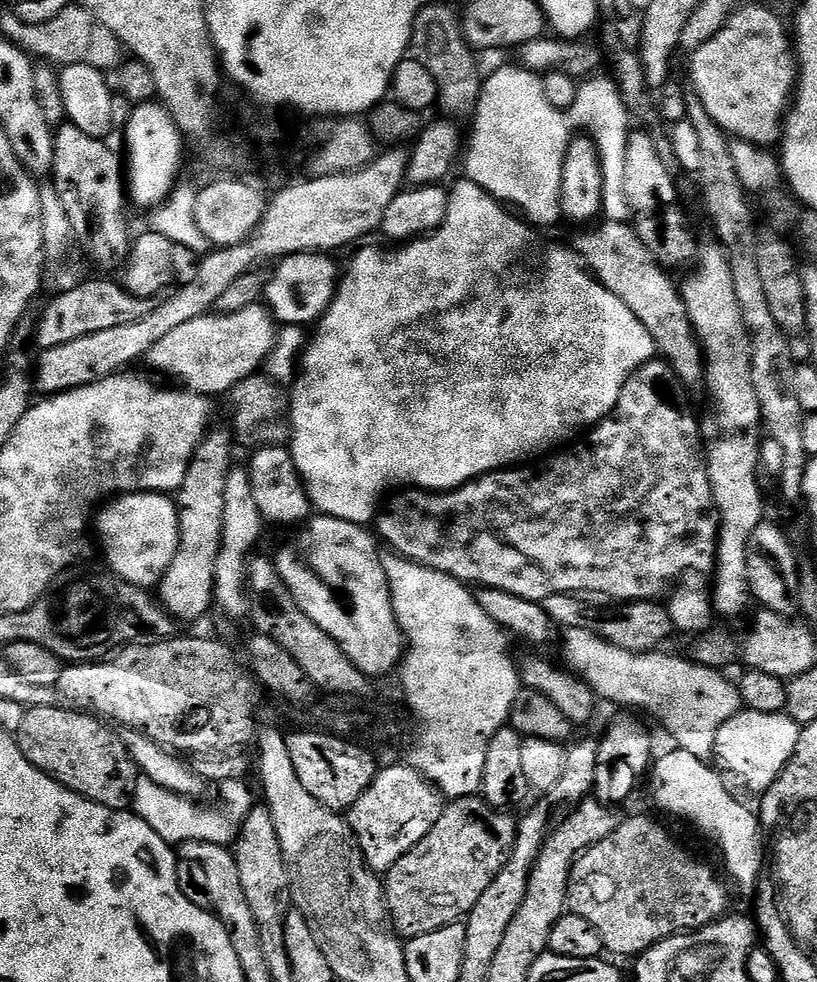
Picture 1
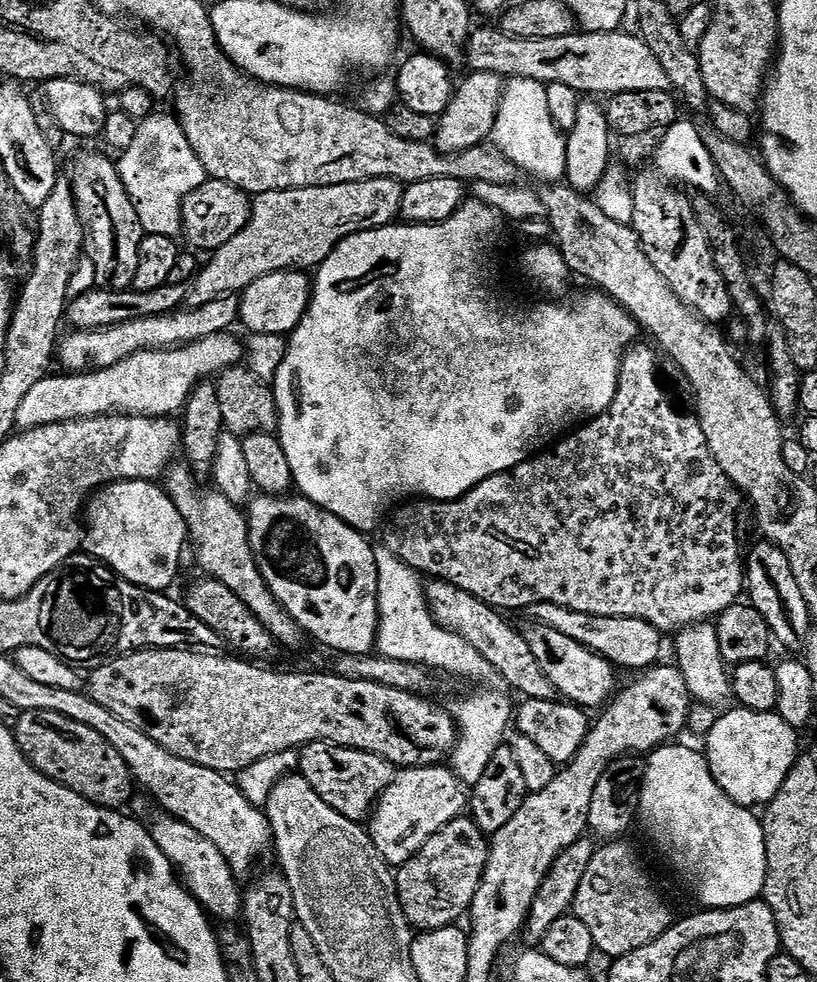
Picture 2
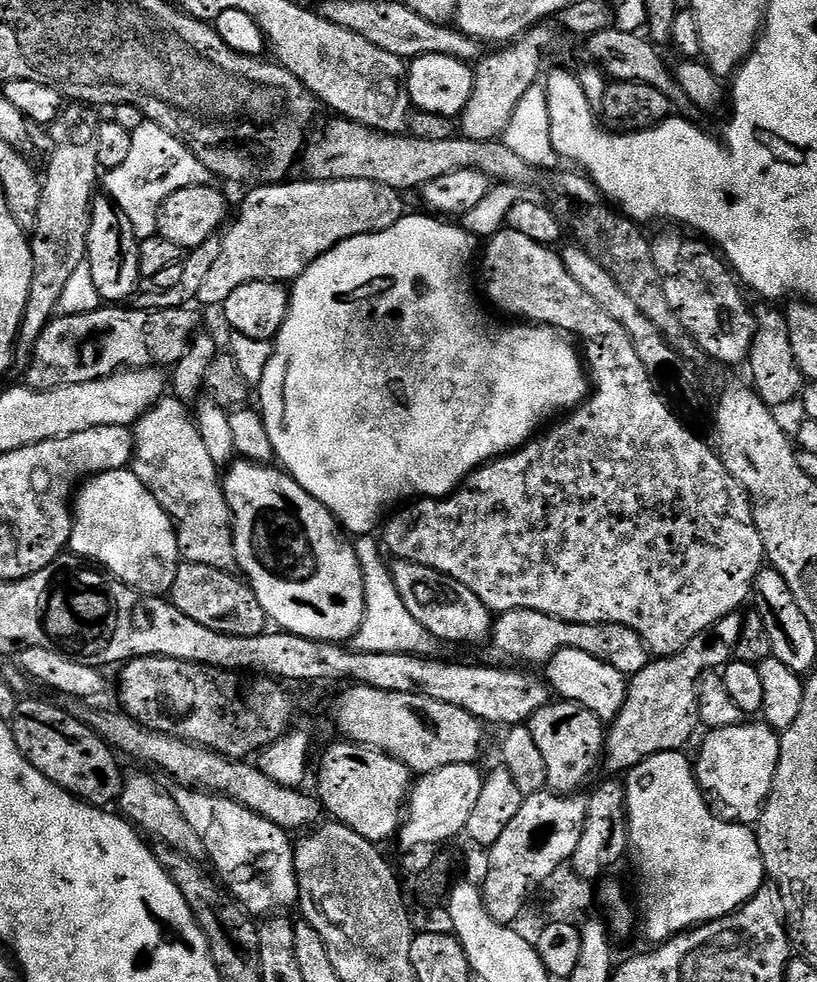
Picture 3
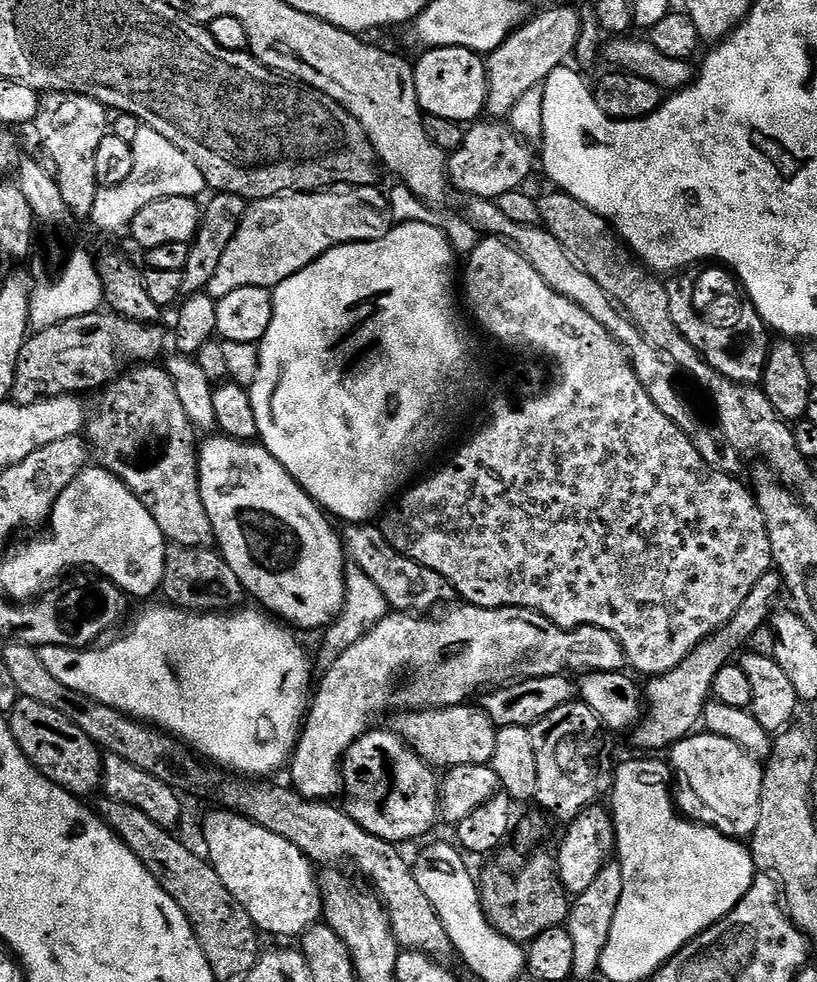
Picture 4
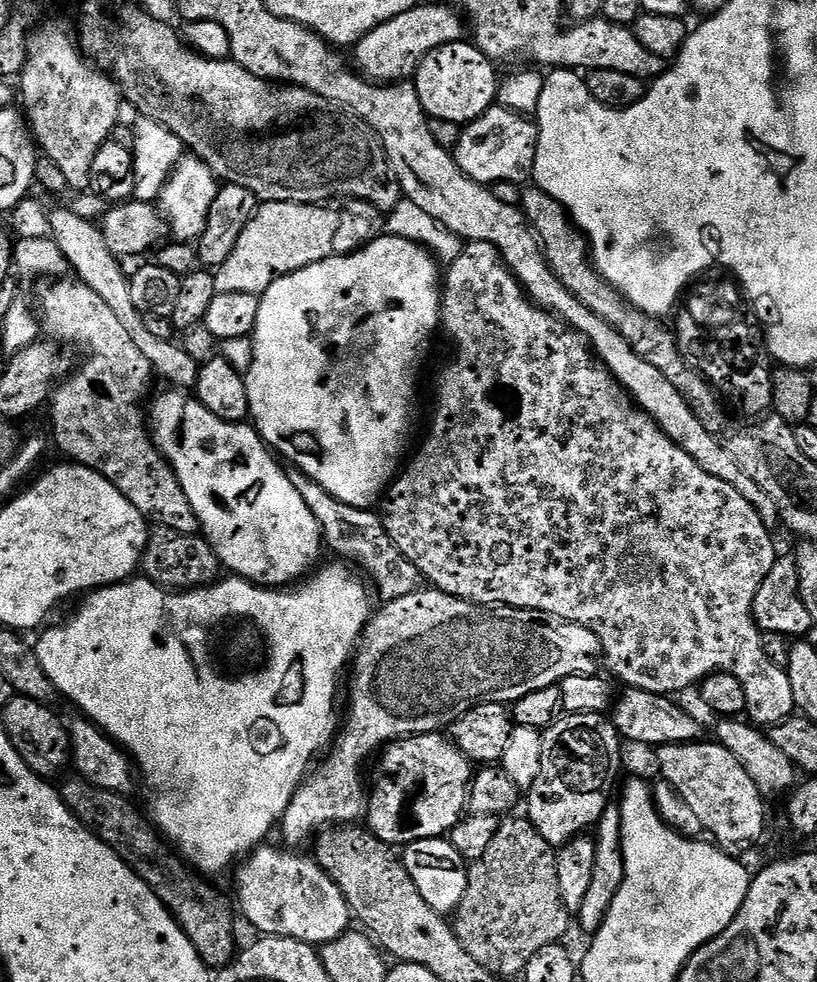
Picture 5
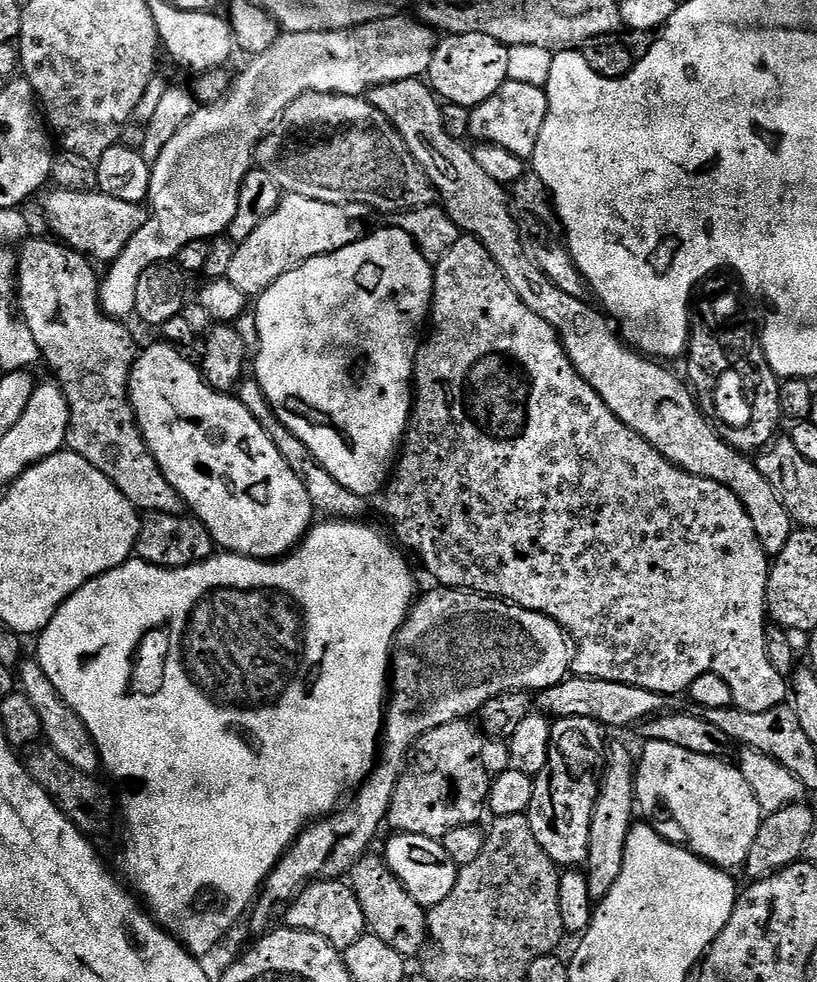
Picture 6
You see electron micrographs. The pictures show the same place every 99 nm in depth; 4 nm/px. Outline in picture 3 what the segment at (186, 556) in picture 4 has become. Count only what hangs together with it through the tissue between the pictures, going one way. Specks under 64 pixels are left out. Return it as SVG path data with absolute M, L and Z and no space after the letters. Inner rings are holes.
M181 563L170 599L186 618L194 618L194 622L202 622L202 626L222 634L262 636L270 624L268 615L262 610L262 602L258 602L250 585L239 575L223 572L214 566Z

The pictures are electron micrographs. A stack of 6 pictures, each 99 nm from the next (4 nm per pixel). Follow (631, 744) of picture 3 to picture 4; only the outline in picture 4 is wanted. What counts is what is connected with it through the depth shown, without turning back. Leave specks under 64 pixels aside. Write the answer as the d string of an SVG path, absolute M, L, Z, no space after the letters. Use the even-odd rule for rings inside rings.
M769 570L762 579L746 594L746 602L731 613L730 619L712 635L707 636L699 646L674 670L661 676L653 676L646 684L646 708L643 719L631 729L632 744L641 748L644 754L660 754L660 751L671 749L673 744L697 731L704 719L704 707L712 696L714 678L718 678L718 670L733 663L736 651L759 630L765 627L766 621L774 611L777 603L776 595L782 592L782 581L779 572Z

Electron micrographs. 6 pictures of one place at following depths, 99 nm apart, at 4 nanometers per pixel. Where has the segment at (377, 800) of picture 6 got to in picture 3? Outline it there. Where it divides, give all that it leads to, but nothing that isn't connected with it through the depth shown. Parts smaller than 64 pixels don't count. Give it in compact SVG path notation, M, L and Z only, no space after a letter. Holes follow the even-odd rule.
M510 610L509 612L501 612L495 617L492 625L491 643L496 643L496 648L504 656L509 656L509 661L520 662L516 660L525 660L528 664L537 664L543 666L547 664L548 659L552 657L559 648L577 648L578 650L586 650L586 654L594 654L594 658L598 658L602 662L606 662L610 666L614 666L614 670L623 672L628 678L637 676L650 663L650 653L648 647L642 642L642 638L638 634L634 634L634 630L630 630L621 624L571 624L565 620L556 620L552 616L547 616L541 612L534 610Z

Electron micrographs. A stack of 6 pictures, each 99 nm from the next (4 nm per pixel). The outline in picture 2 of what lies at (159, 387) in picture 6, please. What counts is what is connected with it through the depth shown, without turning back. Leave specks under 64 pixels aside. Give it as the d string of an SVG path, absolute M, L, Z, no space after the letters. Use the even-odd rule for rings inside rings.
M260 494L247 505L248 517L248 542L250 550L256 559L258 570L262 578L266 580L266 586L270 588L276 601L298 622L309 637L312 636L320 644L333 648L336 654L345 656L366 656L376 648L376 630L380 622L380 613L376 610L377 570L376 553L373 545L368 545L369 537L363 532L356 531L346 522L342 522L334 514L330 514L324 508L319 508L315 502L308 500L299 494Z

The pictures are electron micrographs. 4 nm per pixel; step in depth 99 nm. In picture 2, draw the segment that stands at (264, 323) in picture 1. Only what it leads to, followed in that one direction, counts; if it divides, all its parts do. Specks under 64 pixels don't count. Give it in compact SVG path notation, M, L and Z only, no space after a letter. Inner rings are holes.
M226 331L193 344L183 344L181 348L139 352L127 356L114 366L91 372L45 375L44 380L22 398L22 404L18 406L16 428L27 430L67 420L89 420L95 416L113 414L175 417L202 378L216 378L245 359L245 345L232 335L236 334Z

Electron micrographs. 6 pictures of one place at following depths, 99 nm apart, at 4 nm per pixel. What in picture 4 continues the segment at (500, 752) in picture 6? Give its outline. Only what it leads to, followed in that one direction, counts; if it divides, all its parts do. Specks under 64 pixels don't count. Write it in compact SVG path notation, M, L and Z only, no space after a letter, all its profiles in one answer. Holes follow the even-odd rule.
M370 730L362 738L355 740L344 756L340 765L342 807L350 819L358 822L358 826L362 826L362 830L374 834L374 838L382 838L388 844L394 845L407 840L419 841L423 838L422 836L427 837L441 819L441 777L438 775L437 769L433 768L431 764L427 764L409 744L405 744L399 734L391 730L376 731Z

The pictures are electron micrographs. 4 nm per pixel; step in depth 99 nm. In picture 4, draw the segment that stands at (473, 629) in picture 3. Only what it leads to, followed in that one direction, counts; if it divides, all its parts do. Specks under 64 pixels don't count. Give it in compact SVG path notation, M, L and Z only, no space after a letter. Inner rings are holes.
M372 522L350 524L343 529L342 539L347 559L365 571L370 582L382 590L382 598L386 598L389 609L397 613L428 614L451 605L457 599L456 591L442 574L434 574L434 570L398 554L394 546L386 542L383 527Z

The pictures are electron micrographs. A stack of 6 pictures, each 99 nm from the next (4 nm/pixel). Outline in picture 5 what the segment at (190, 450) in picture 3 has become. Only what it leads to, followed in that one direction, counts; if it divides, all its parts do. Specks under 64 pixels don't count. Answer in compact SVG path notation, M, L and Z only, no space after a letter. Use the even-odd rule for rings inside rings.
M56 278L45 284L48 285L40 292L40 308L38 307L43 331L47 335L49 332L52 335L49 337L65 345L84 344L88 351L84 369L81 372L73 371L50 397L52 428L56 431L57 446L68 455L65 457L69 461L105 476L144 515L145 520L162 528L178 530L182 534L197 535L200 523L190 506L190 498L186 498L174 470L157 448L145 409L144 412L140 409L140 403L149 399L148 387L154 381L150 362L146 362L142 350L138 350L138 346L130 339L130 333L122 327L122 321L114 315L114 310L110 310L110 306L106 306L106 302L102 302L102 298L98 298L98 294L90 290L90 286L75 278Z

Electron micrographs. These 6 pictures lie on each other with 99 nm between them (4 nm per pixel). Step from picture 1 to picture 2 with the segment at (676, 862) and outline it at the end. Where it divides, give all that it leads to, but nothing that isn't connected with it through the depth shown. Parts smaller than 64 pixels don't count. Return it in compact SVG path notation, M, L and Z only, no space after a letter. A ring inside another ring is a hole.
M608 842L603 845L605 848L597 847L595 851L593 851L592 857L590 858L590 866L586 866L586 874L582 874L582 882L578 882L578 894L576 895L576 903L574 905L575 916L582 922L586 922L586 927L590 929L590 938L594 938L596 952L599 953L599 955L608 956L607 958L625 956L634 950L638 950L642 946L646 946L650 942L654 942L667 928L672 927L674 923L674 915L672 916L671 910L668 909L667 902L660 897L659 890L652 888L652 880L648 877L647 870L640 865L640 860L636 857L635 850L632 849L630 845L622 843L624 842Z

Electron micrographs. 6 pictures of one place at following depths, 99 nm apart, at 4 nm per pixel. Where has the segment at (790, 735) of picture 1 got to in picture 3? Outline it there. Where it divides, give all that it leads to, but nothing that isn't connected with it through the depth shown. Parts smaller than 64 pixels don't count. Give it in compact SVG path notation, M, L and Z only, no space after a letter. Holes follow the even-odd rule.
M741 722L725 728L714 728L707 733L700 753L694 756L694 771L700 788L709 797L717 796L739 823L755 825L768 799L774 774L778 770L780 738L777 729L767 722Z

